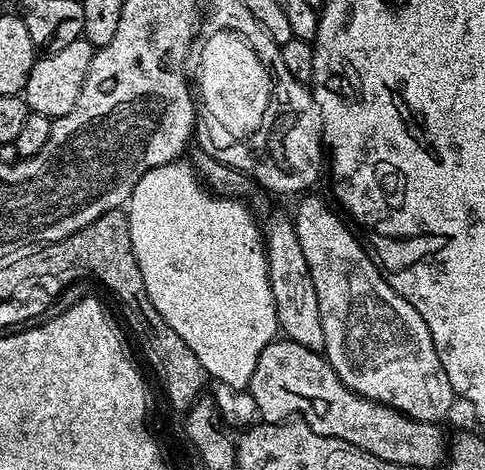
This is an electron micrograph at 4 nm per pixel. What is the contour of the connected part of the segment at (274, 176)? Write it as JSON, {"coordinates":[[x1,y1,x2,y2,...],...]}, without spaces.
{"coordinates":[[271,39,262,44,246,43,248,50,254,54,258,66,262,68,262,72,278,72,272,78,266,80,266,84,270,84,270,94,272,94,272,102,278,104,278,122,272,120,272,116,268,120,264,120,262,126,254,126,254,130,246,136,240,138,232,138,228,136,230,144,211,144,206,148,207,155,213,156,218,162,222,162,226,166,235,168,237,172,247,174,253,181,256,180,264,188,269,188,272,192,277,192,280,196,292,196,295,192,299,194,307,193,316,184,316,179,320,176,320,167,326,164,326,148,322,143,322,133,320,131,320,112,316,109,316,103,312,97,311,91,305,85,298,83,294,78,294,74,290,74,290,70,286,70,286,62,282,62,282,54,280,53,280,45]]}

